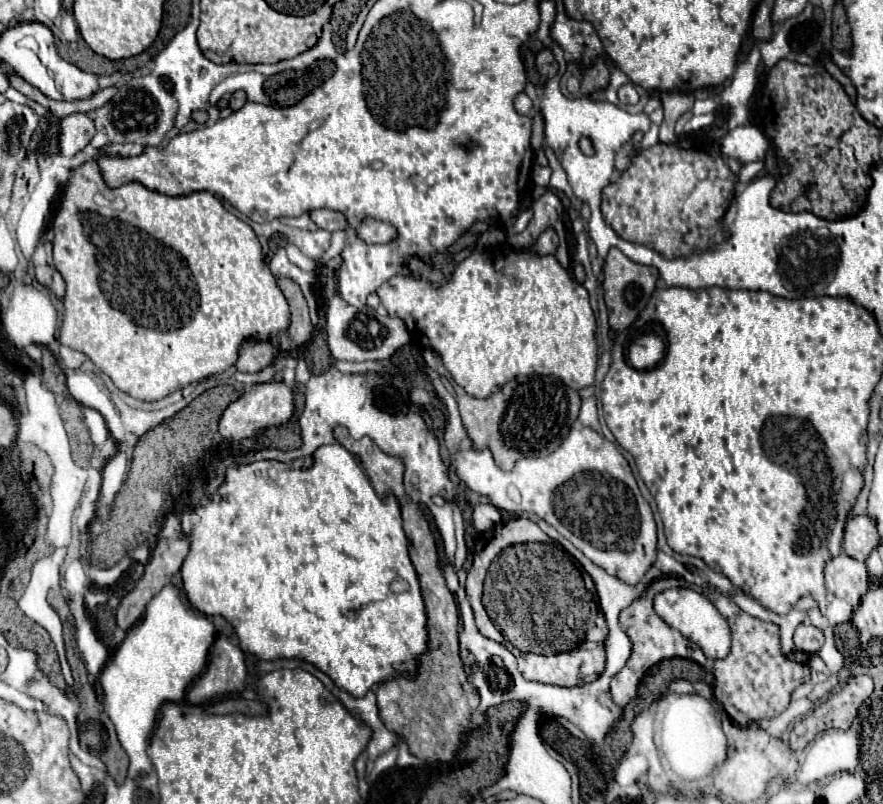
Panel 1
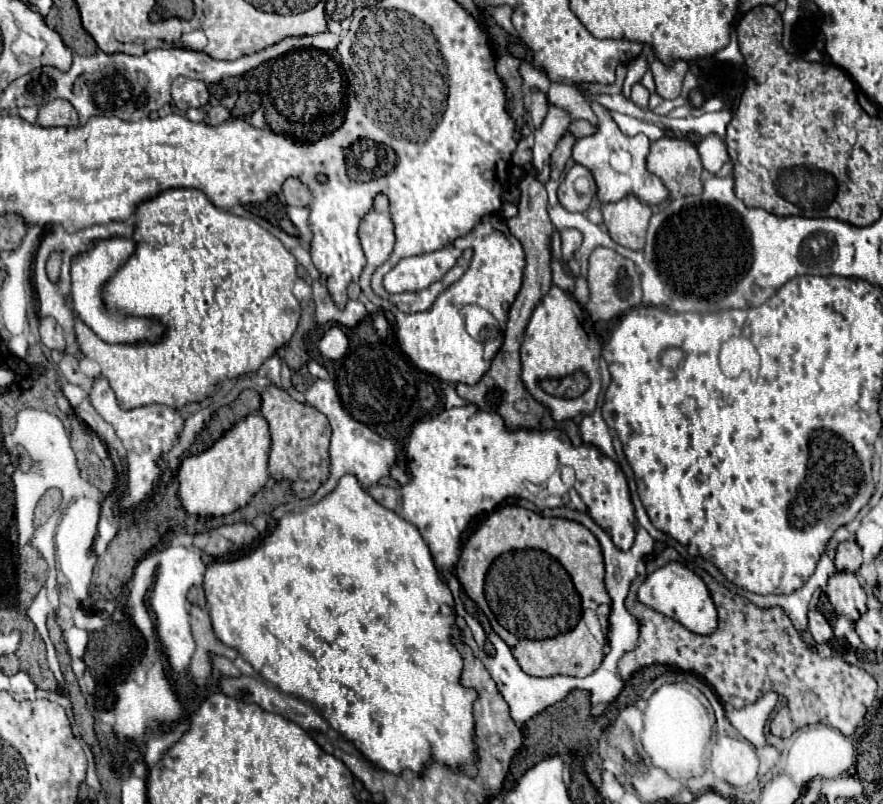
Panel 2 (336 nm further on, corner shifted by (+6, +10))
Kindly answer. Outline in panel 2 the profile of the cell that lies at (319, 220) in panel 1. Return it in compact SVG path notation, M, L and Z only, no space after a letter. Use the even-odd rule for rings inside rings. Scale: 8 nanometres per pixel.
M297 178L285 180L285 184L281 186L281 190L283 190L285 202L289 206L309 206L311 204L311 192Z

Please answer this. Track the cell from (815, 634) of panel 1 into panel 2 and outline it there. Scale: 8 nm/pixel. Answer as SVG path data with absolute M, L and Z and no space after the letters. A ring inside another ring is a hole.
M817 610L815 612L809 612L809 630L811 630L811 634L813 634L813 638L815 638L817 644L827 642L827 640L833 638L833 628L823 618L823 614L817 612Z

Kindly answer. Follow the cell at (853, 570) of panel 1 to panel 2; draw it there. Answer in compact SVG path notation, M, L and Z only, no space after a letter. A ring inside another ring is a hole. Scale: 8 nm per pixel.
M835 572L829 578L829 588L827 588L827 598L831 606L835 608L837 614L843 614L849 622L857 622L861 614L867 610L865 602L867 596L857 582L855 574L847 572Z

